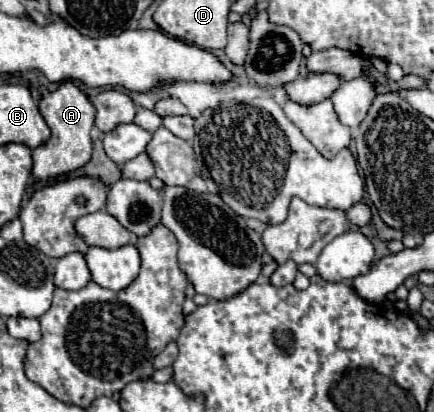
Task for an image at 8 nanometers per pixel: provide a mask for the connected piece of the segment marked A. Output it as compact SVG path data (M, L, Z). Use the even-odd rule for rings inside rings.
M64 82L58 86L58 90L50 92L48 96L40 100L38 110L42 118L46 120L52 136L44 144L32 150L32 158L34 158L32 176L36 180L52 180L52 178L58 178L58 176L64 176L82 168L90 160L90 154L92 154L90 130L94 126L94 116L96 116L96 110L92 102L88 100L88 96L80 92L72 82Z

